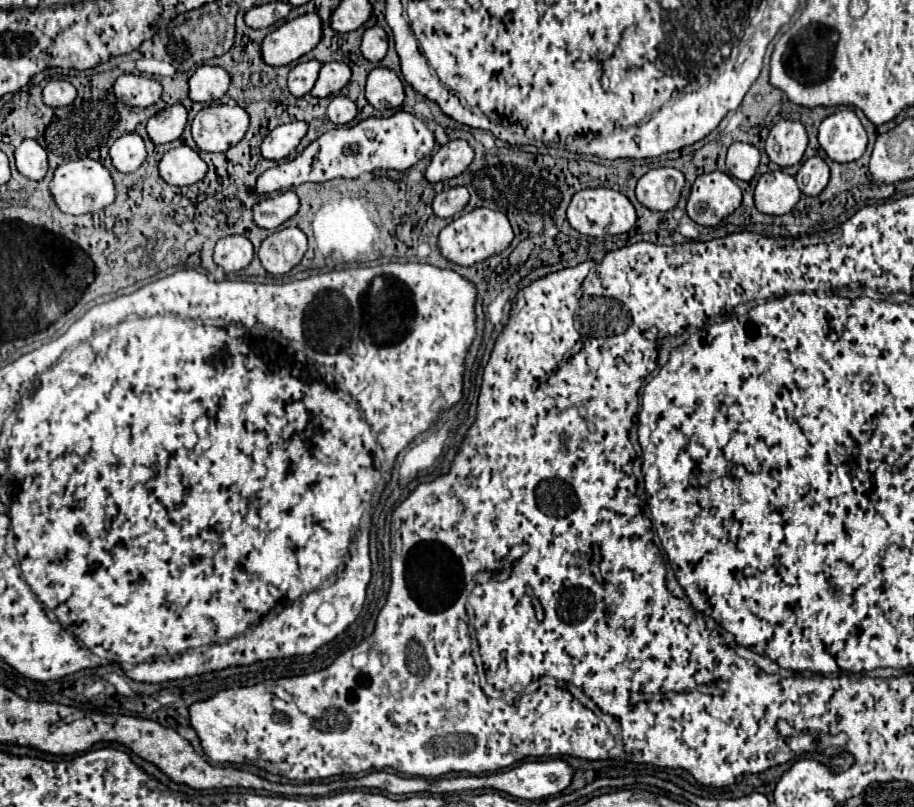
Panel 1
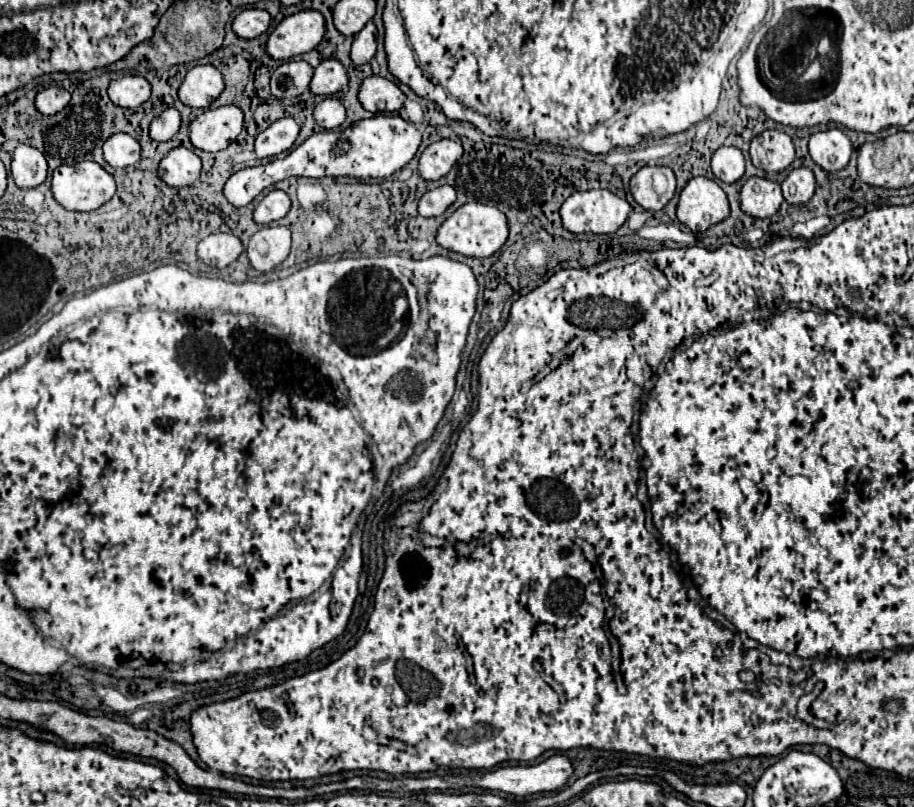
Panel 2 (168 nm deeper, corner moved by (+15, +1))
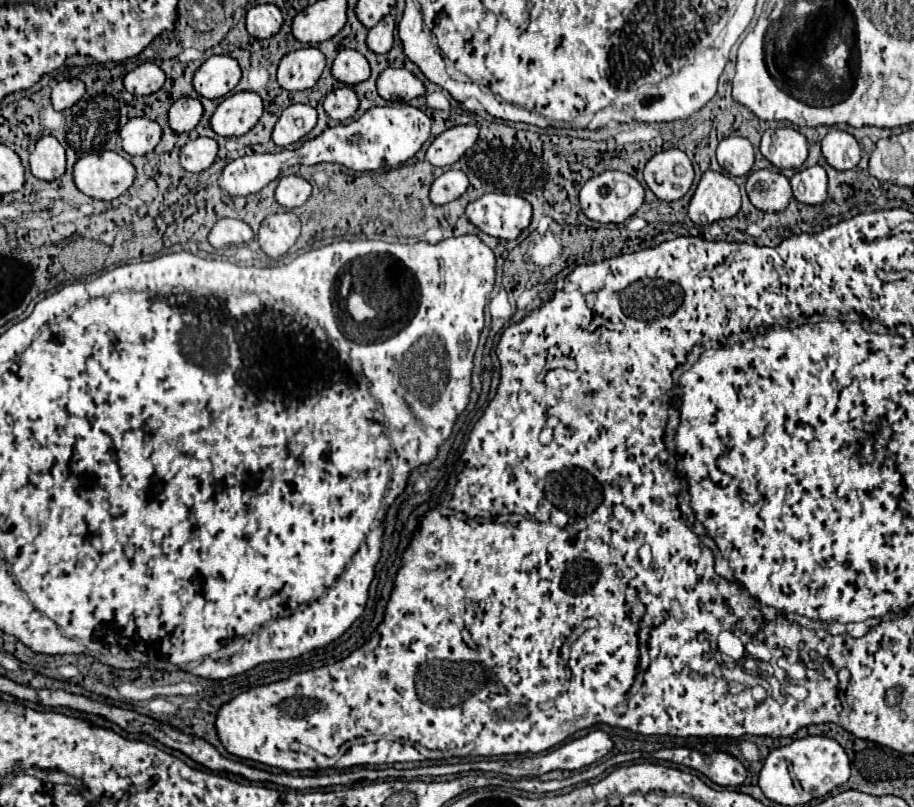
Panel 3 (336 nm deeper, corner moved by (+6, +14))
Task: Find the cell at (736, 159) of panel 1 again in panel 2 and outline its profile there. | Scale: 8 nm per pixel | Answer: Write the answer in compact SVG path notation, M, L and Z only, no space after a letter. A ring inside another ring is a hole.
M722 146L712 154L712 172L718 180L732 184L744 174L742 150L734 146Z

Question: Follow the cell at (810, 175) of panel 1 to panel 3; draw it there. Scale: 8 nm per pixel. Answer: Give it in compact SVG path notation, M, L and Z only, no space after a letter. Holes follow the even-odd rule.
M821 165L803 169L791 179L793 197L803 205L823 205L827 199L827 173Z

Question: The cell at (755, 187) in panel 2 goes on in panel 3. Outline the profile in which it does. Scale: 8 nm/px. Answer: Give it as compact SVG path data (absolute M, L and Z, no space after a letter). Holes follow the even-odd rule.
M769 169L753 171L745 183L749 201L767 213L785 211L793 193L785 175L773 173Z

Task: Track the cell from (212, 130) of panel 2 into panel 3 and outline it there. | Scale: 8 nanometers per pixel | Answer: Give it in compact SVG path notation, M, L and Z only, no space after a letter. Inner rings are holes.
M233 93L225 97L211 117L211 127L217 135L239 137L255 127L263 115L263 101L257 93Z

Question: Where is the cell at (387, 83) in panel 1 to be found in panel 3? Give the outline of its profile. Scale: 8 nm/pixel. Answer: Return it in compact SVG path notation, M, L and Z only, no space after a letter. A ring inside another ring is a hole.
M387 67L377 79L379 95L387 101L403 101L409 103L415 97L425 95L425 85L407 69Z

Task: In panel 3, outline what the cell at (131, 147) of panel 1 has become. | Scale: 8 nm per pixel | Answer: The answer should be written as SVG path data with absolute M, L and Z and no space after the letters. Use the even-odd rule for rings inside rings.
M135 117L121 129L121 147L129 155L147 155L151 153L161 139L161 127L157 121Z

